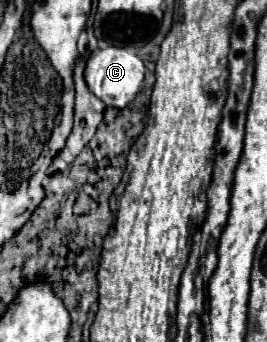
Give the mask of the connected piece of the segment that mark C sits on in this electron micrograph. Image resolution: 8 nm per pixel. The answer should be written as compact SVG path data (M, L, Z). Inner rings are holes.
M124 47L98 49L90 55L86 63L86 83L90 91L98 99L102 99L108 107L116 107L116 109L124 109L138 95L144 81L144 73L146 73L146 67L142 59Z

